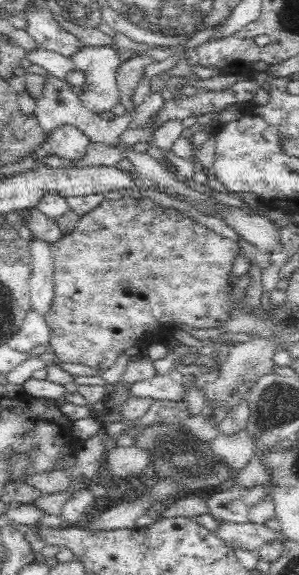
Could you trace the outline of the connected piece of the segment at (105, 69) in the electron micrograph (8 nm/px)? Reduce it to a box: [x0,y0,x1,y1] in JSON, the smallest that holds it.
[72,48,122,117]

